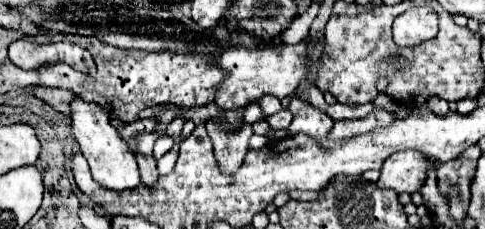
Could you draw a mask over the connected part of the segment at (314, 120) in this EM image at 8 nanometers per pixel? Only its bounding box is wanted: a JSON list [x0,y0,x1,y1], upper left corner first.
[287,97,333,140]

